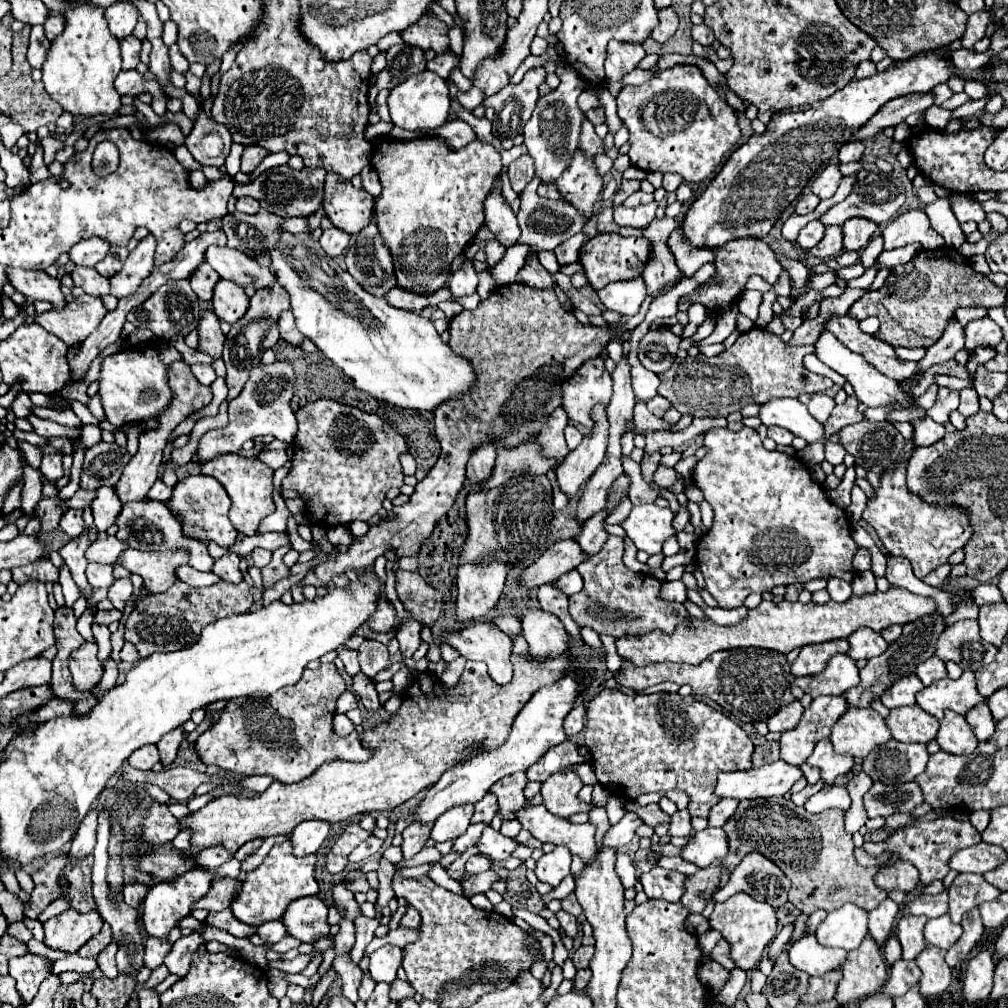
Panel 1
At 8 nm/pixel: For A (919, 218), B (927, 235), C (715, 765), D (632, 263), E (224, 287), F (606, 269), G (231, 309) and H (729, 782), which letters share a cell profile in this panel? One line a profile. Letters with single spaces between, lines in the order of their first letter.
A B
C
D F
E G
H

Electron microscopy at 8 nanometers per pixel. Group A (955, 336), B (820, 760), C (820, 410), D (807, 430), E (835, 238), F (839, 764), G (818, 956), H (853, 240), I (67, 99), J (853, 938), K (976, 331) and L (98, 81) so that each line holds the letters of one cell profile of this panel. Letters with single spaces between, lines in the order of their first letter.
A
B F
C
D
E
G
H
I L
J
K

